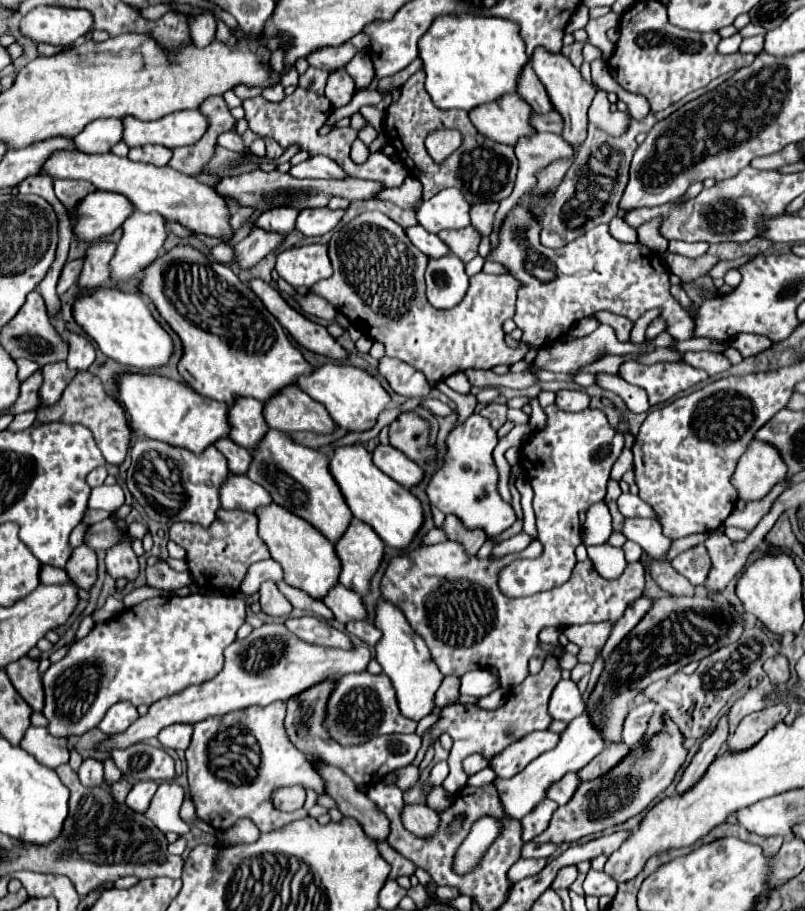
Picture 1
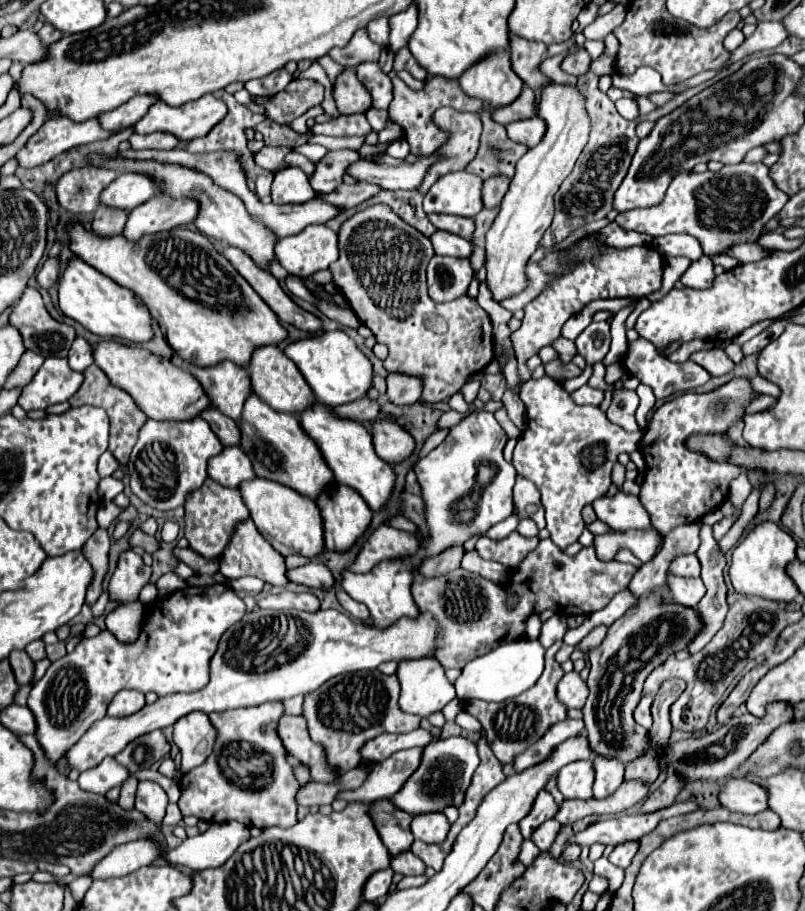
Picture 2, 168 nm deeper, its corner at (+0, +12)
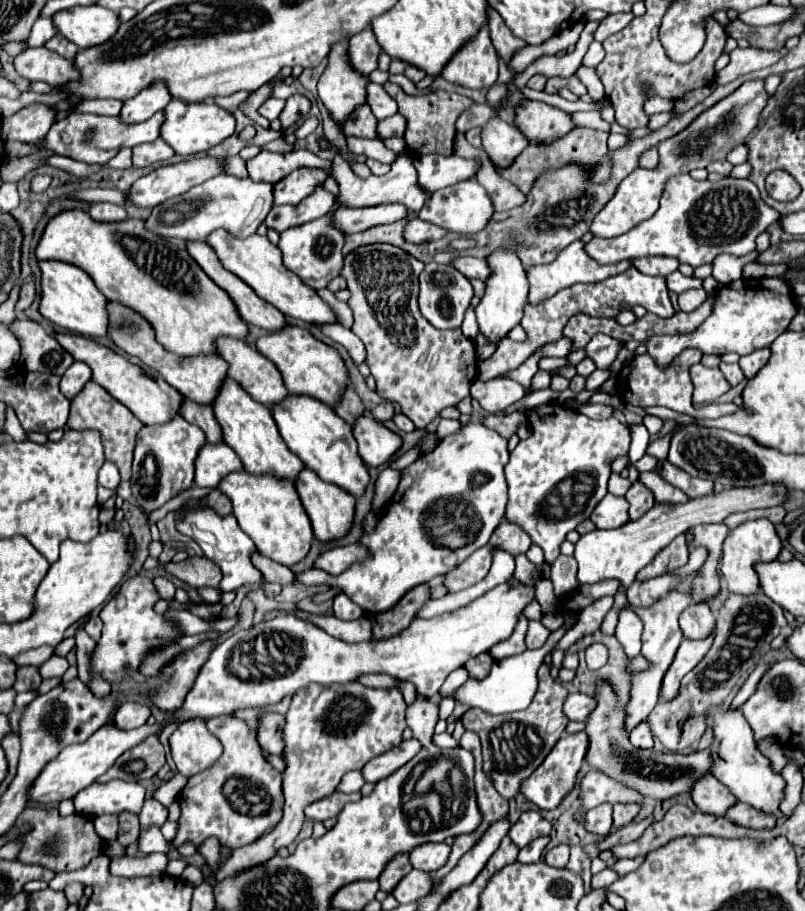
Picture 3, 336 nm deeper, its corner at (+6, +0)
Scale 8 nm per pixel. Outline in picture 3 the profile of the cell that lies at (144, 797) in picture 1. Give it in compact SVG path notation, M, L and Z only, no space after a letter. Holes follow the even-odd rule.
M152 798L144 802L144 808L140 812L140 824L142 824L142 828L146 828L150 824L162 826L166 820L168 820L168 808L166 806L162 806L160 802L156 802Z

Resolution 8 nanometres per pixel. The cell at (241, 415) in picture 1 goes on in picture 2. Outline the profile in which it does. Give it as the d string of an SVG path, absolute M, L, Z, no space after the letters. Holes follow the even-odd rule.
M222 362L214 368L190 366L190 372L206 388L206 394L220 412L224 412L232 420L240 420L244 402L252 394L248 370L238 368L236 364L230 362L226 364Z

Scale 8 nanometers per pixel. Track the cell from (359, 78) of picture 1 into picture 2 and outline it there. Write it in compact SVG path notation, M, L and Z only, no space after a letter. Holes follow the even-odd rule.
M366 62L360 64L358 68L358 78L366 86L366 90L372 96L372 106L378 110L386 110L392 100L392 82L390 78L382 72L378 62Z

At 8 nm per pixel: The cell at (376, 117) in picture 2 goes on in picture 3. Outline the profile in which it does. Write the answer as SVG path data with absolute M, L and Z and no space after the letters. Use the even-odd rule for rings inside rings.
M394 114L390 118L384 118L378 122L378 136L384 140L384 138L390 138L390 136L404 136L406 132L406 122L402 116Z

